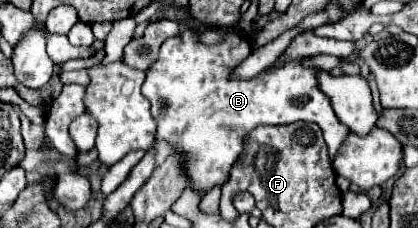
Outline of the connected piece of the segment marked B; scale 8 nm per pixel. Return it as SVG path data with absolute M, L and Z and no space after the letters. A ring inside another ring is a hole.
M190 16L190 20L196 24L196 28L186 26L184 22L178 22L180 34L166 38L164 44L160 46L158 58L154 64L146 70L146 80L142 84L142 94L150 100L152 104L152 116L158 124L156 138L166 140L172 146L172 154L180 158L184 174L194 188L198 196L208 194L214 186L224 186L226 180L230 178L232 166L238 162L242 148L244 148L244 138L242 134L250 134L254 128L264 126L264 124L292 124L298 120L306 122L316 122L324 130L324 138L328 144L328 156L334 160L338 148L342 146L344 138L348 136L348 128L338 122L330 98L318 90L318 68L316 66L304 66L300 58L294 58L282 66L268 68L260 72L258 76L250 80L232 80L234 66L242 64L246 56L252 52L252 44L246 36L234 32L228 26L218 26L218 28L208 28L200 24L196 18ZM204 30L218 30L224 34L224 40L218 44L204 44L200 40Z

